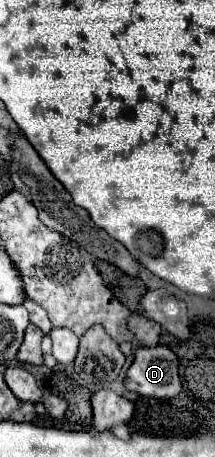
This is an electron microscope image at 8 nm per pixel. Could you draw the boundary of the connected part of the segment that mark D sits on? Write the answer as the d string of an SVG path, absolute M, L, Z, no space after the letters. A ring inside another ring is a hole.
M165 345L139 347L135 351L135 361L125 375L125 389L135 391L141 397L175 397L181 393L177 365L175 353Z

